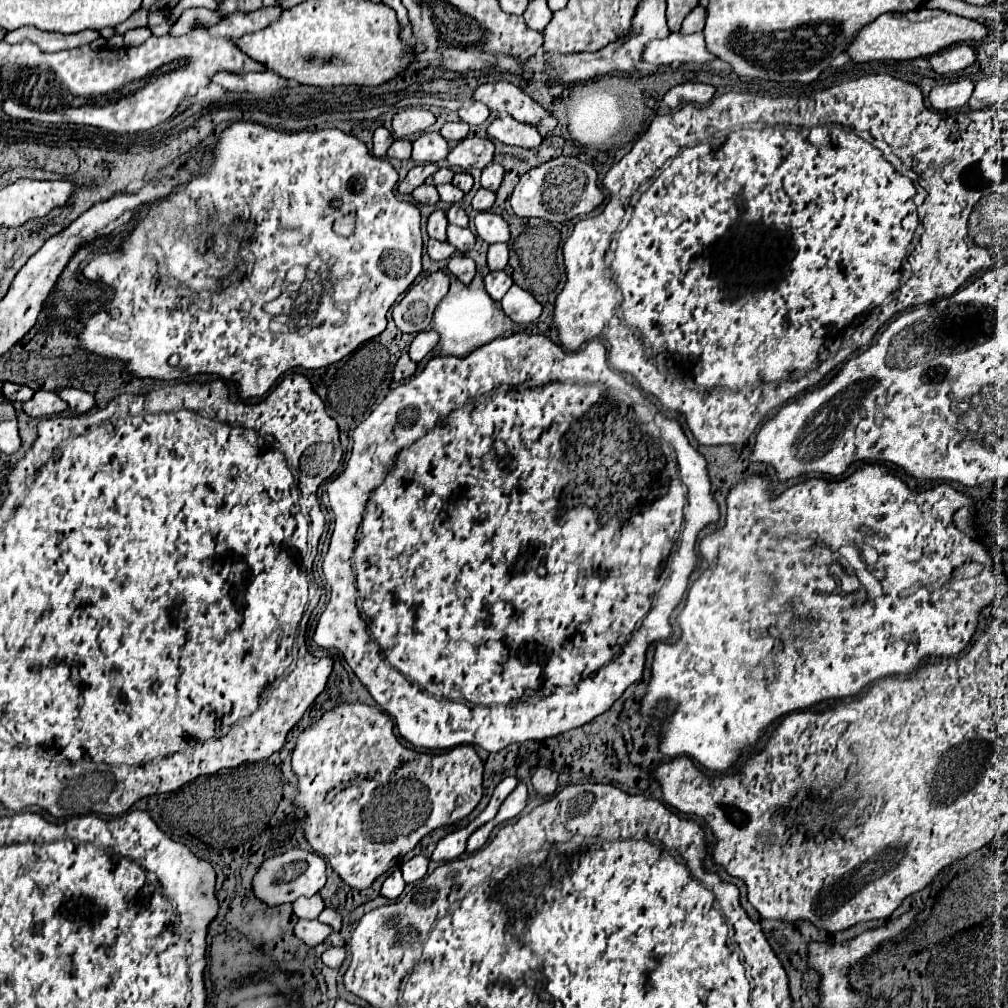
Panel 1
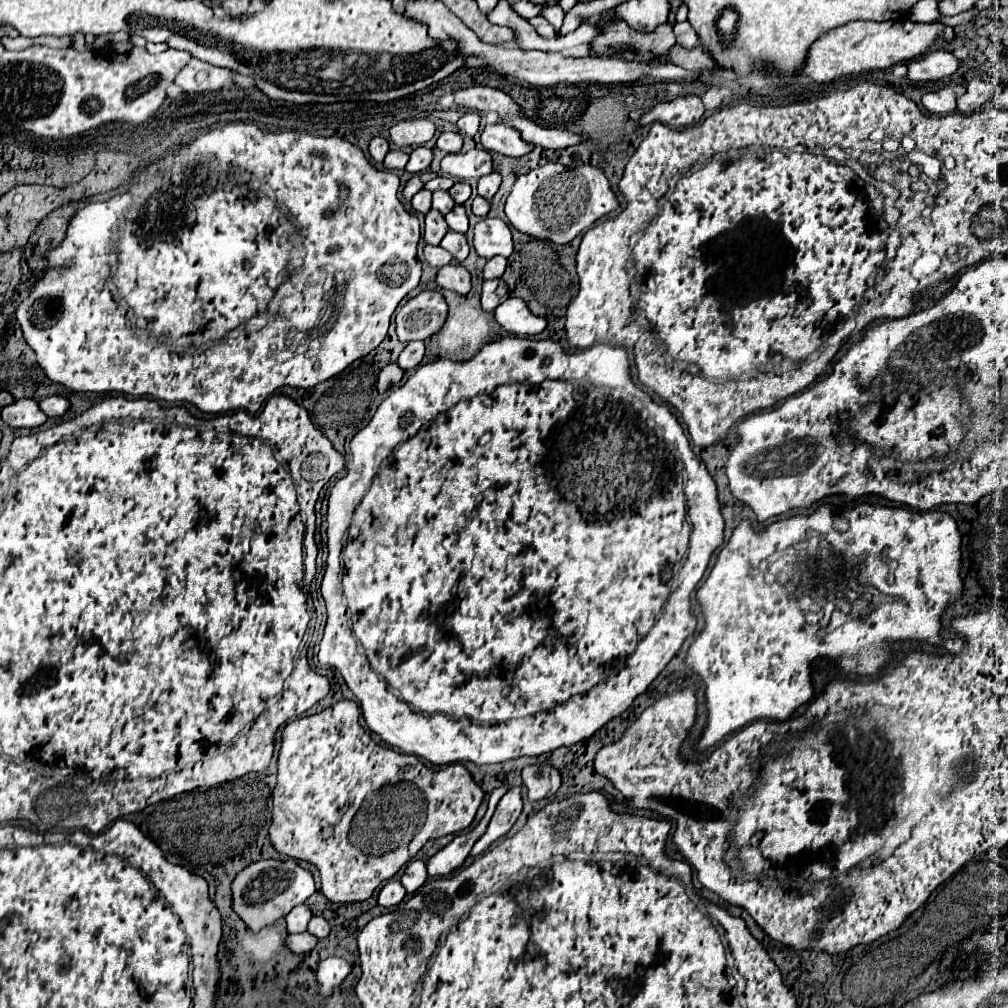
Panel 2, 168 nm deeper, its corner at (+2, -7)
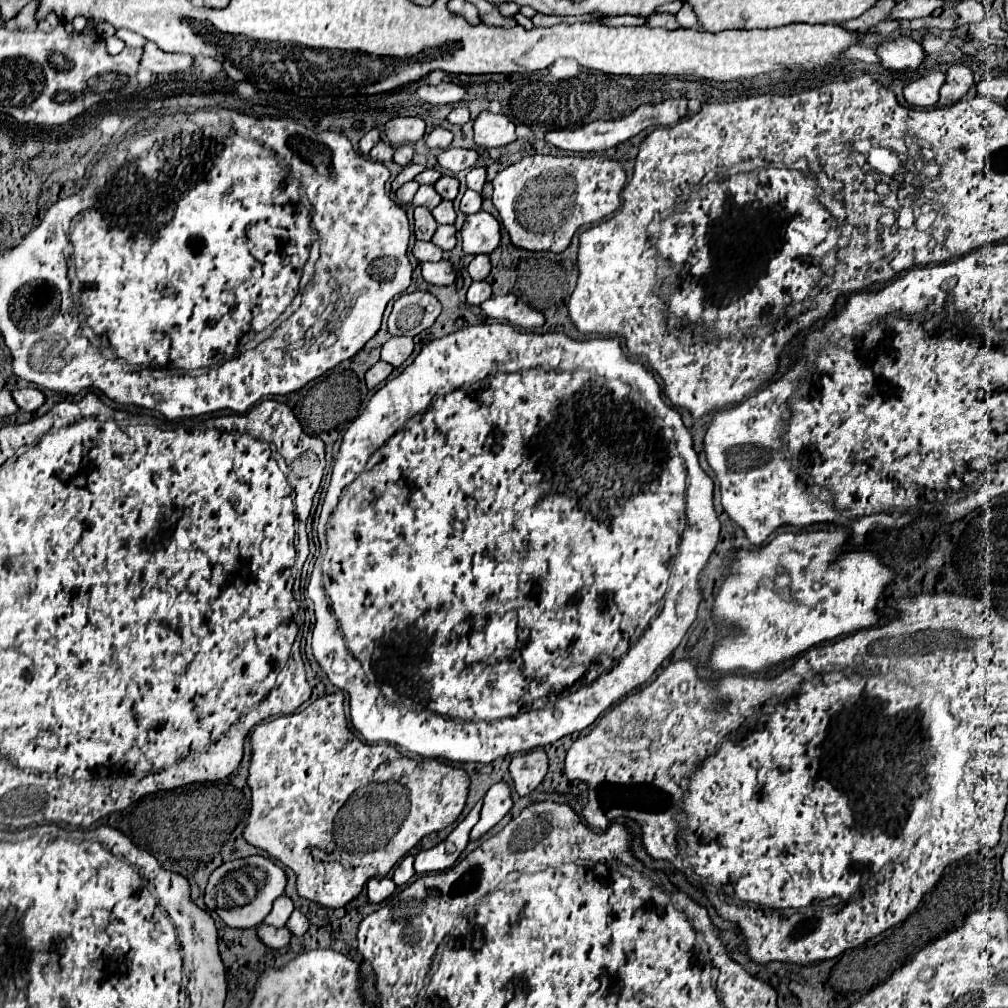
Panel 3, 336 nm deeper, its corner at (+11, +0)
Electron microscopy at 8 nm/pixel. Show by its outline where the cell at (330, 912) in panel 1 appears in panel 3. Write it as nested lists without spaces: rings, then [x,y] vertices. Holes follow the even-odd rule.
[[[295,910],[295,912],[291,914],[287,926],[289,926],[289,930],[293,932],[293,936],[303,936],[303,934],[309,930],[309,920],[307,920],[307,916],[305,916],[303,912]]]

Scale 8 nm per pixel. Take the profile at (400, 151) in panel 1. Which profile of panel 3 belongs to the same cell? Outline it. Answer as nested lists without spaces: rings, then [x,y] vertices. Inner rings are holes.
[[[379,142],[369,152],[369,158],[375,160],[375,162],[389,162],[389,160],[393,160],[393,152],[395,152],[395,146],[391,146],[387,142]]]

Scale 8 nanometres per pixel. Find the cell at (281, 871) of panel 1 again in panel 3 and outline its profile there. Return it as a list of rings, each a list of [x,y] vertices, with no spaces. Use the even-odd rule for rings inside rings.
[[[249,856],[241,860],[231,860],[221,864],[209,878],[205,890],[205,904],[209,910],[215,910],[221,920],[231,928],[253,928],[263,922],[269,914],[271,904],[285,894],[287,874],[281,866],[265,856]]]

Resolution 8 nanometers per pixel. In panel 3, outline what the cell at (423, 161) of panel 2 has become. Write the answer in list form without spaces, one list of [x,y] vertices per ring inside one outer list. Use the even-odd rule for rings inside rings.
[[[405,144],[405,146],[399,146],[395,150],[395,156],[393,156],[393,162],[397,162],[399,166],[407,166],[411,164],[411,158],[415,154],[415,148],[411,144]]]

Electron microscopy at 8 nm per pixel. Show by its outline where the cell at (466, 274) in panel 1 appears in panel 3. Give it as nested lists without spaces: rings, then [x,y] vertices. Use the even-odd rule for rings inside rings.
[[[439,260],[439,262],[425,262],[423,264],[423,278],[429,284],[437,286],[449,286],[455,282],[455,270],[451,262]]]

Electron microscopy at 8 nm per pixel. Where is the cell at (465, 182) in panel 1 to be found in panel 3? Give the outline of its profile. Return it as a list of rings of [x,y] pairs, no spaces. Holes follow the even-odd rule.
[[[441,176],[435,182],[435,190],[445,198],[445,200],[455,200],[457,190],[459,190],[459,180],[451,178],[451,176]]]

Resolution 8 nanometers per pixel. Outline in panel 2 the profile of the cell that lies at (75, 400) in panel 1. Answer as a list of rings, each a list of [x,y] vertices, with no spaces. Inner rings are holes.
[[[60,395],[46,397],[46,399],[42,399],[38,405],[40,405],[40,409],[42,409],[48,417],[62,417],[62,415],[68,411],[68,407],[70,407],[68,399],[64,399],[64,397],[60,397]]]

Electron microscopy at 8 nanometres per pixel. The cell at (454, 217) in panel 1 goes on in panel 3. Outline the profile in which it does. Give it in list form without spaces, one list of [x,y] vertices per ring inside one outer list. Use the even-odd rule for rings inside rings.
[[[443,200],[437,208],[433,208],[433,216],[437,224],[455,224],[455,208],[451,200]]]

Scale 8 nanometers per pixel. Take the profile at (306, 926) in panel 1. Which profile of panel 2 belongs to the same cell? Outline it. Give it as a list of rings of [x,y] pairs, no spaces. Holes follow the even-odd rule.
[[[298,933],[298,935],[288,935],[284,945],[292,951],[292,953],[308,953],[314,949],[316,945],[316,937],[314,935],[308,935],[308,933]]]

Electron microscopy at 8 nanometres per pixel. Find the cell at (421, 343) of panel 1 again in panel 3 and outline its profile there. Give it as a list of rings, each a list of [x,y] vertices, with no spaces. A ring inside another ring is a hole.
[[[397,336],[397,338],[391,338],[389,342],[383,344],[381,348],[381,360],[391,364],[391,366],[401,366],[409,354],[413,352],[413,340],[409,336]]]

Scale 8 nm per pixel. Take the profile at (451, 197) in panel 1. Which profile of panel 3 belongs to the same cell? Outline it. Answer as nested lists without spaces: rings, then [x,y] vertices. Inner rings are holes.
[[[419,186],[415,198],[413,198],[413,204],[415,206],[425,206],[429,210],[433,210],[443,198],[437,194],[437,190],[433,186]]]

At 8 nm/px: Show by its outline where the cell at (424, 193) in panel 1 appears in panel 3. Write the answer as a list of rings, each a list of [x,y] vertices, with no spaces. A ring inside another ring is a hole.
[[[411,180],[411,182],[403,184],[395,194],[397,194],[397,200],[399,200],[399,202],[409,204],[409,202],[413,202],[413,196],[415,196],[417,190],[419,190],[419,184],[417,184],[415,180]]]

